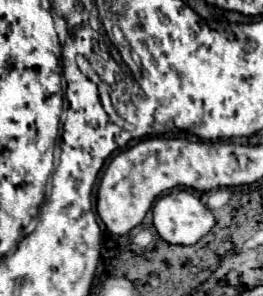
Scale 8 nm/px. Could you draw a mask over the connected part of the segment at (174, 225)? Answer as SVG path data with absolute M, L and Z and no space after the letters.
M184 189L162 195L152 213L158 235L170 245L194 245L216 223L210 209Z

